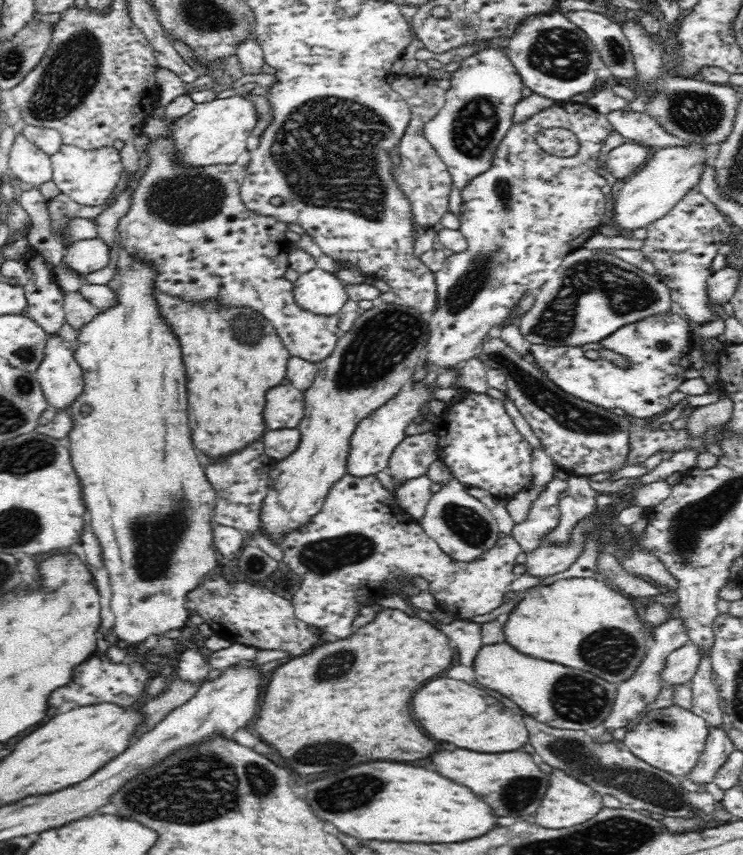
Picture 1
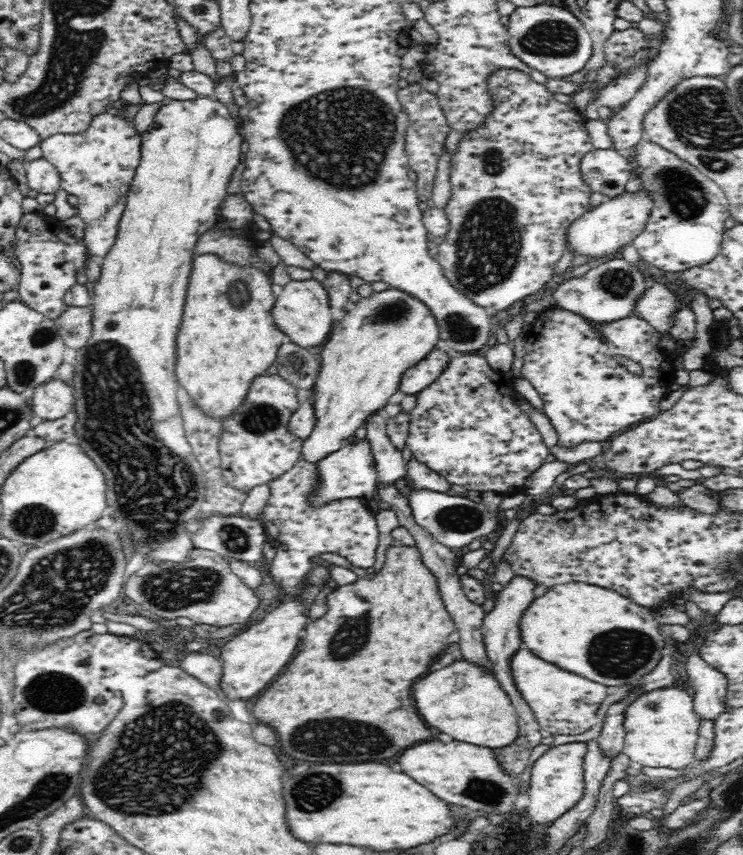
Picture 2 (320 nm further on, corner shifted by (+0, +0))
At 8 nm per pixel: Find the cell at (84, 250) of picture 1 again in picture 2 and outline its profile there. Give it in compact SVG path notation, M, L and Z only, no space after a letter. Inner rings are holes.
M102 112L96 114L86 130L70 134L54 134L45 138L41 144L43 157L50 161L60 173L61 187L68 193L78 197L77 209L79 217L84 221L85 233L83 241L92 255L104 257L112 249L117 239L119 222L124 214L126 197L133 181L136 167L141 159L141 134L136 130L134 117L128 119L119 112Z

